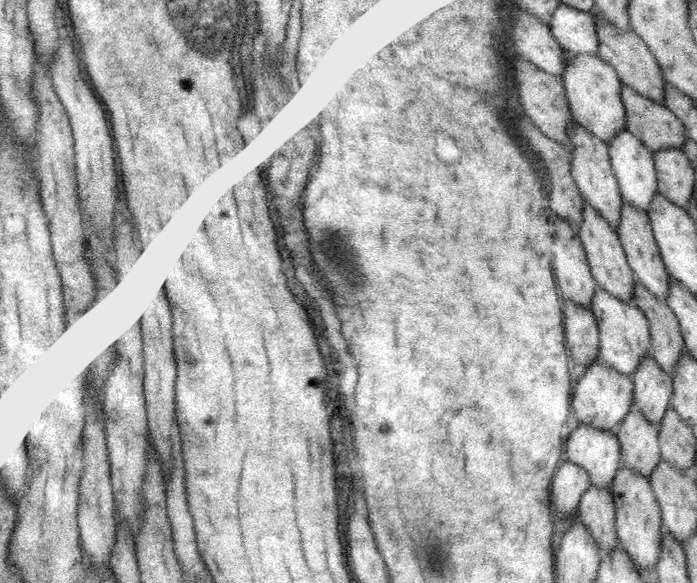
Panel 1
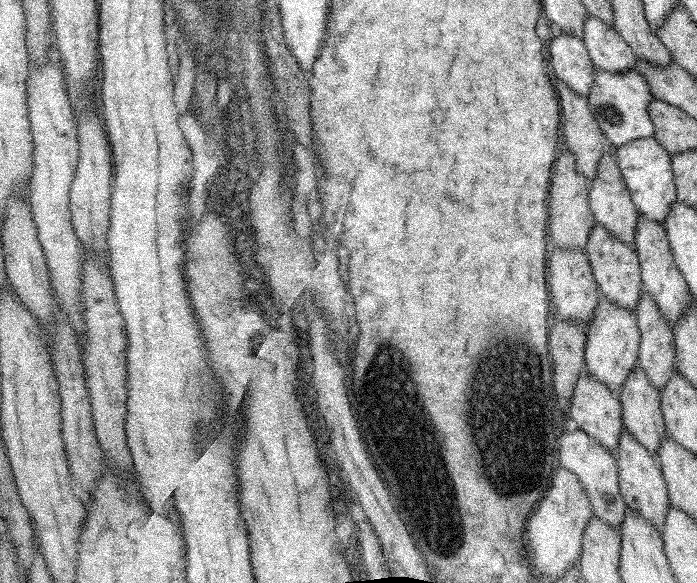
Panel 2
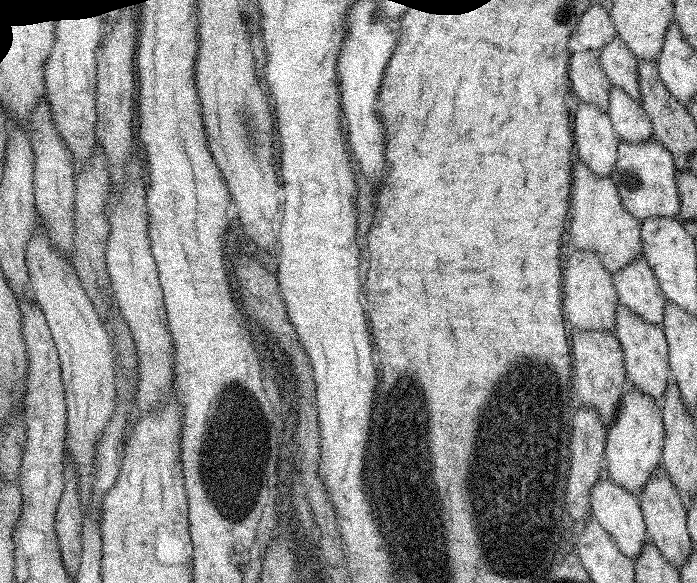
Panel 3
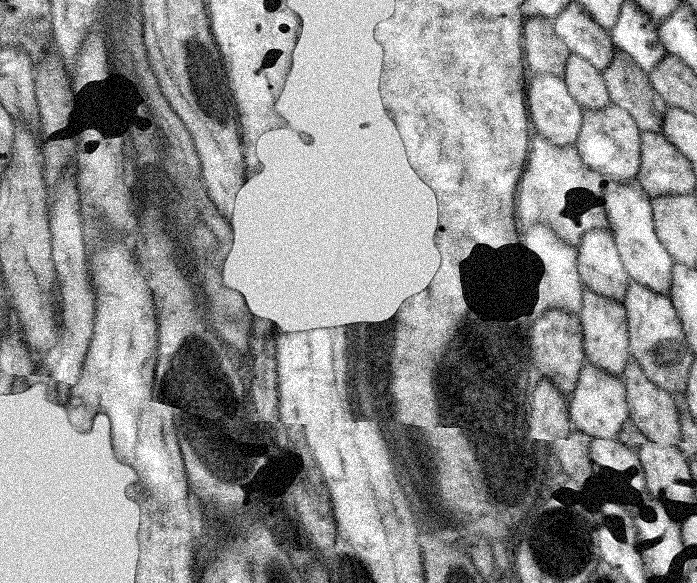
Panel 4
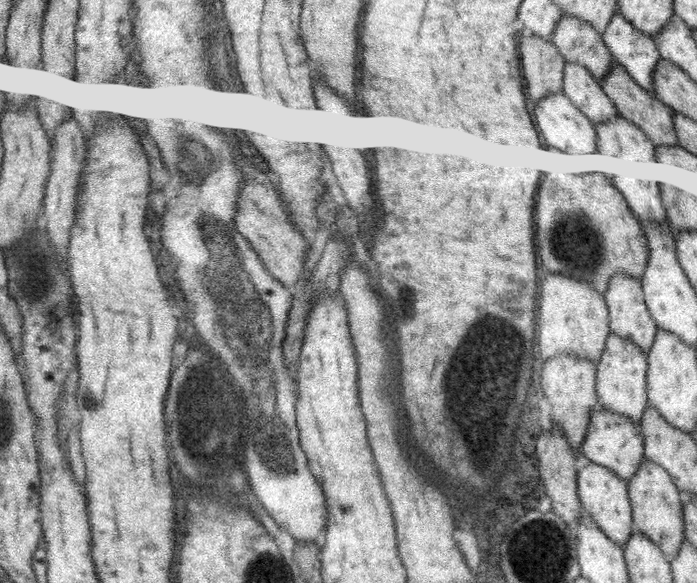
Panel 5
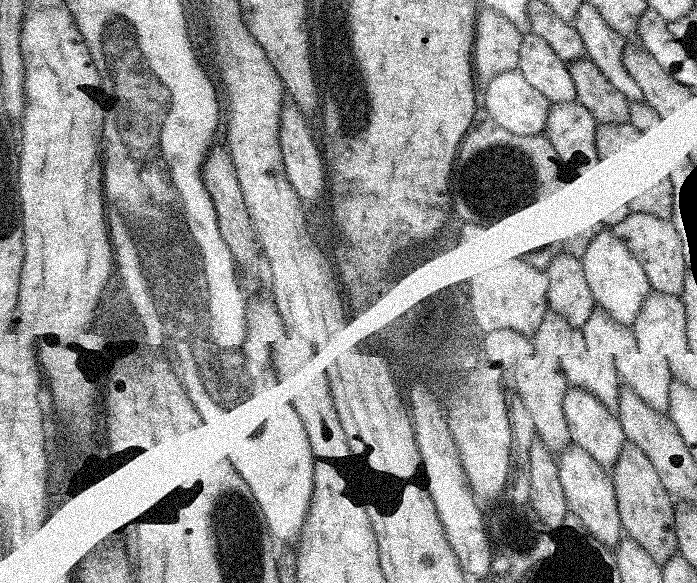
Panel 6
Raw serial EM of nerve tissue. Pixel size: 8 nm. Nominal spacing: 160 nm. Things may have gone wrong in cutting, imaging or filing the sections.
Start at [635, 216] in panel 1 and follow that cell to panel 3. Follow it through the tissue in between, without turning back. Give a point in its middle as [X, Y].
[692, 361]

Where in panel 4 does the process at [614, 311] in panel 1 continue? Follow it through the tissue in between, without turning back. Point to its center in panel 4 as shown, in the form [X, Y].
[597, 407]

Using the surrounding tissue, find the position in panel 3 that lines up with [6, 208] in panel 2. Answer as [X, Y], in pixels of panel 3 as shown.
[36, 207]

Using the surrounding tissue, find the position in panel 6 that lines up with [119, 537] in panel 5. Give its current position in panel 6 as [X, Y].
[65, 445]

